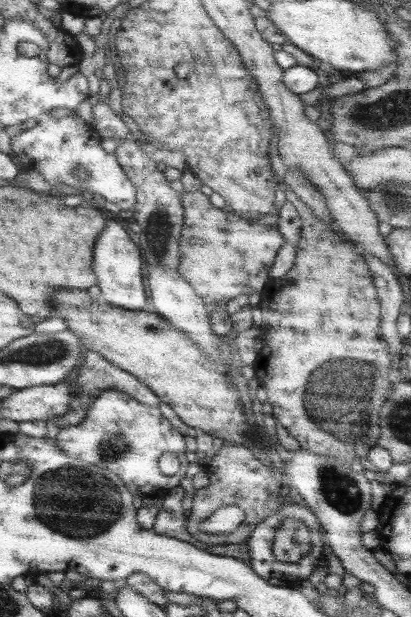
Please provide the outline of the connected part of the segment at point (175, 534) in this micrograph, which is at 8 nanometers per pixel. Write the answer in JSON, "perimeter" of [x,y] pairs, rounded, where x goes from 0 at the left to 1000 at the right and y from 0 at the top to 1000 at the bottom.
{"perimeter":[[[428,788],[423,794],[414,794],[399,807],[399,820],[394,830],[380,843],[375,862],[389,869],[409,869],[409,872],[428,872],[428,875],[448,875],[457,882],[467,882],[472,888],[521,898],[521,901],[560,901],[574,904],[584,911],[599,914],[599,882],[550,882],[550,885],[501,885],[482,875],[467,872],[467,865],[457,865],[457,827],[443,823],[443,807],[448,807],[448,794],[438,788]]]}

